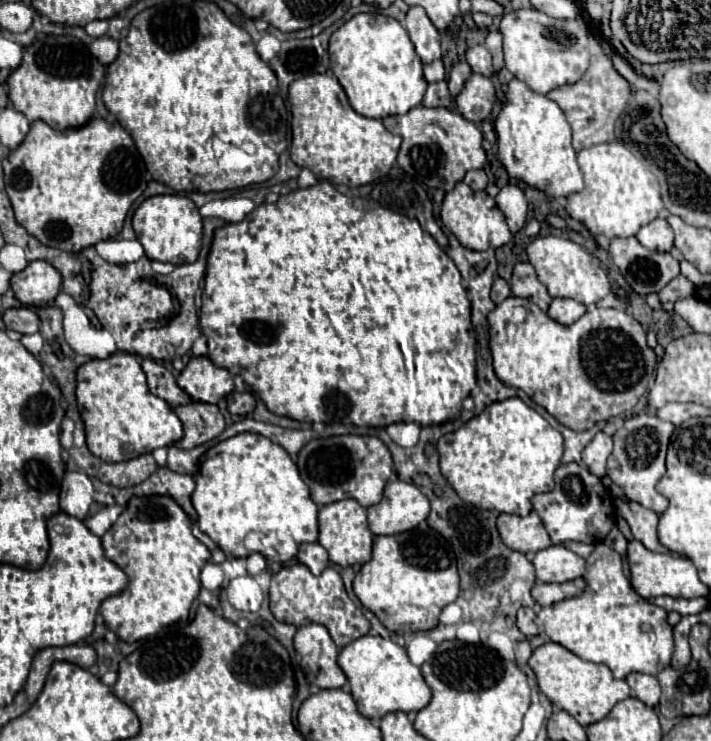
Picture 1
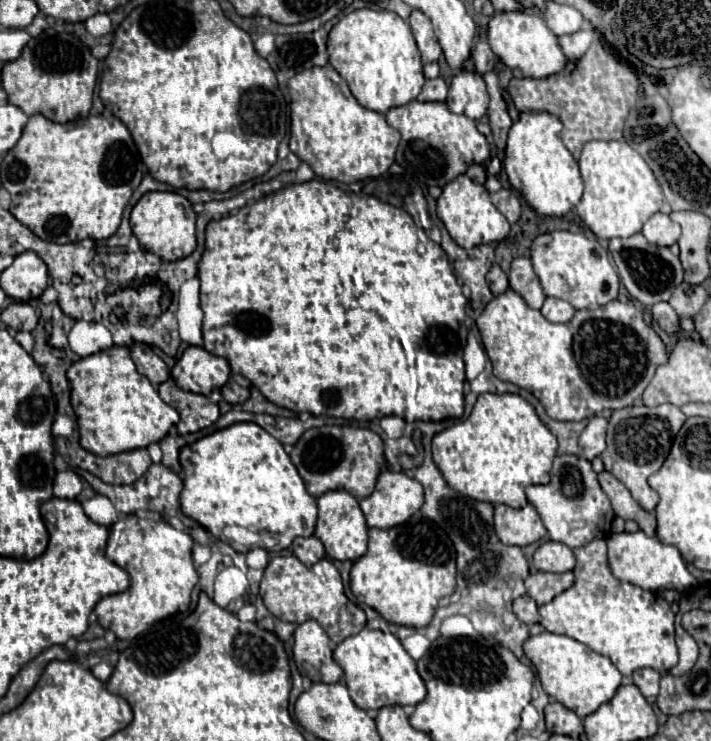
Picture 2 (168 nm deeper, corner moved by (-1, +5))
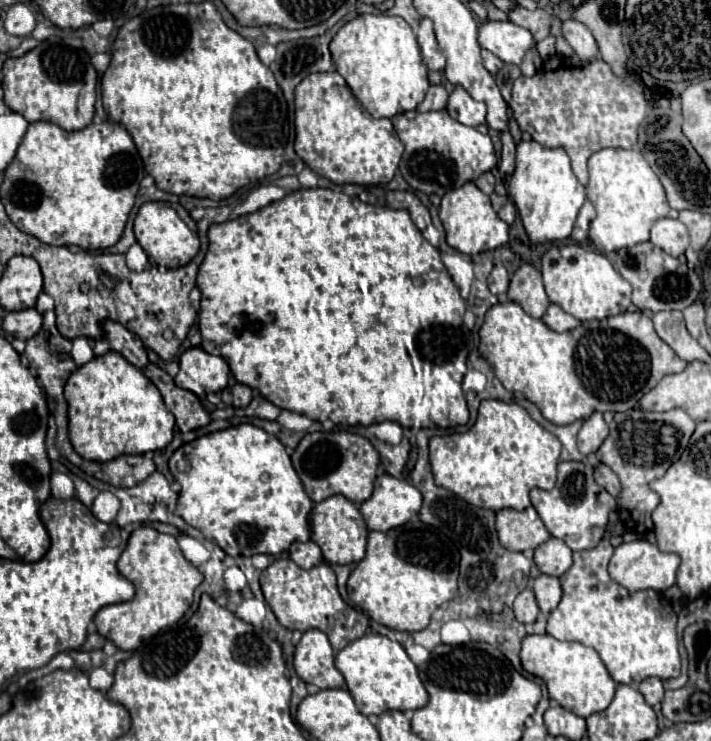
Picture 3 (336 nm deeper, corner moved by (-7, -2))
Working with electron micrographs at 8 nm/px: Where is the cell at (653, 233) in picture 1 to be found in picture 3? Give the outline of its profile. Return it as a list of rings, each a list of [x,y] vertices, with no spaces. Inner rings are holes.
[[[659,219],[651,229],[651,243],[673,257],[679,257],[689,247],[687,227],[679,219]]]

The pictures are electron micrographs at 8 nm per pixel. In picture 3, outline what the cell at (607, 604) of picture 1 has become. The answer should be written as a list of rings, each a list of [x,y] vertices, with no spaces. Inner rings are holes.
[[[605,539],[597,547],[589,551],[575,551],[573,553],[573,565],[571,569],[559,577],[563,597],[557,605],[557,609],[549,615],[547,621],[547,633],[559,641],[577,641],[581,645],[593,647],[601,661],[605,663],[609,675],[617,683],[625,683],[631,687],[637,687],[647,677],[659,677],[659,679],[671,679],[679,677],[681,669],[681,657],[679,657],[679,643],[677,643],[677,615],[671,607],[671,603],[657,591],[645,589],[631,593],[619,583],[615,583],[607,573],[607,563],[613,555],[611,543]]]

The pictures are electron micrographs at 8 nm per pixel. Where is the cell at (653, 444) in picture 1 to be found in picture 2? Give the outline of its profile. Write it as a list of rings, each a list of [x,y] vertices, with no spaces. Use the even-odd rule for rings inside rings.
[[[661,404],[655,408],[629,406],[629,408],[613,410],[613,416],[609,420],[607,450],[601,456],[605,470],[611,472],[619,482],[623,482],[627,490],[635,496],[635,500],[639,500],[639,504],[643,504],[643,508],[647,508],[649,512],[655,510],[659,502],[659,494],[649,486],[647,478],[663,466],[671,450],[671,442],[685,420],[687,418],[683,416],[683,412],[673,404]]]

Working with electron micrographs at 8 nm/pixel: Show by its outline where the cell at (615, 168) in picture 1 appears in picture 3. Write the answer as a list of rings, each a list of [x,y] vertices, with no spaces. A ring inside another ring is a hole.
[[[601,149],[589,157],[589,175],[587,197],[591,197],[597,211],[597,217],[591,221],[589,237],[601,253],[613,253],[649,241],[653,223],[669,215],[663,185],[639,151]]]

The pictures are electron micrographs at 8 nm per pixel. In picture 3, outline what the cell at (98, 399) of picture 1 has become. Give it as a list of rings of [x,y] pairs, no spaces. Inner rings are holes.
[[[107,351],[101,357],[91,359],[89,363],[77,367],[73,375],[67,379],[65,385],[65,399],[69,403],[69,439],[73,449],[83,457],[91,461],[109,461],[117,455],[135,455],[135,453],[147,453],[147,451],[159,451],[173,439],[175,419],[169,415],[161,393],[149,379],[133,367],[123,355],[117,355],[115,351]]]

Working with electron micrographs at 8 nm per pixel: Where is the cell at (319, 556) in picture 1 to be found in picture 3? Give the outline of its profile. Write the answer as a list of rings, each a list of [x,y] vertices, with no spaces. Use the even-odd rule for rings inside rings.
[[[295,541],[291,547],[289,547],[289,557],[301,567],[301,569],[309,569],[309,567],[315,567],[323,561],[323,555],[321,555],[321,549],[313,543],[313,541]]]

